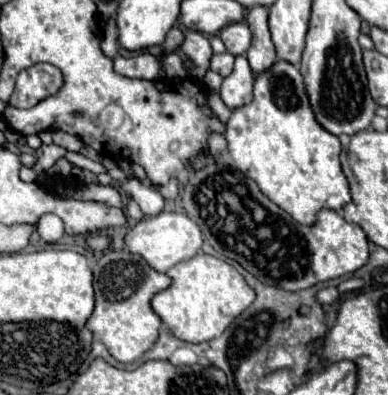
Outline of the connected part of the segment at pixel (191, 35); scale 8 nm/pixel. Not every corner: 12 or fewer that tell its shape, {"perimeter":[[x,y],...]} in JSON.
{"perimeter":[[185,31],[181,51],[193,63],[189,75],[203,81],[213,57],[209,39]]}

